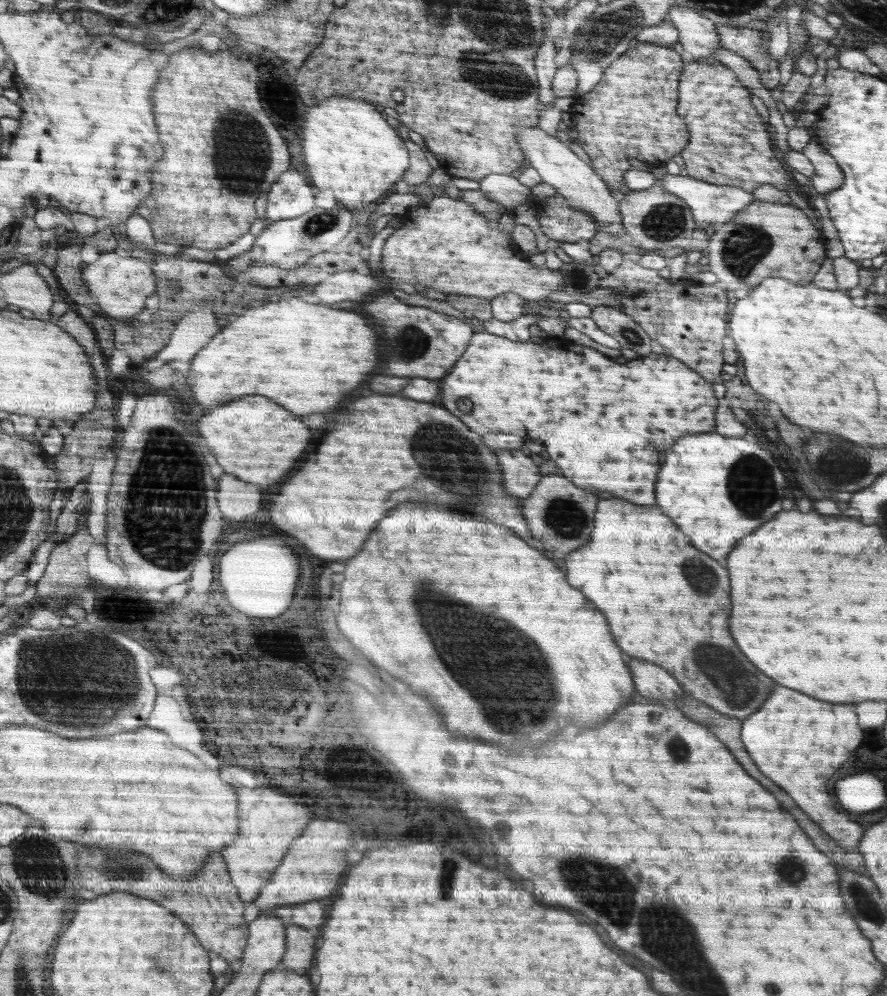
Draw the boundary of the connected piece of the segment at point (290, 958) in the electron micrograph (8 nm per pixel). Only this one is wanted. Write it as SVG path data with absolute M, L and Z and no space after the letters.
M286 926L286 950L277 970L306 974L314 960L316 936L300 926Z

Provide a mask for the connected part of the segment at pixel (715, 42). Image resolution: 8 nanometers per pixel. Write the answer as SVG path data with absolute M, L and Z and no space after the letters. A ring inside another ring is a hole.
M674 5L670 8L670 22L677 28L679 42L689 59L698 60L700 58L715 58L717 48L721 48L720 36L717 36L716 25L704 16L700 16L696 11L688 9L682 5Z

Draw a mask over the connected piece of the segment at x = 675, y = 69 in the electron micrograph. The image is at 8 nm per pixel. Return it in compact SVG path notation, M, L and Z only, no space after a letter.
M640 42L638 47L628 49L608 68L604 84L596 92L587 92L576 97L569 113L576 121L578 144L592 160L592 168L608 184L611 192L622 184L622 174L633 168L628 158L636 158L657 166L680 154L688 144L686 123L676 114L678 106L679 78L682 60L671 46Z

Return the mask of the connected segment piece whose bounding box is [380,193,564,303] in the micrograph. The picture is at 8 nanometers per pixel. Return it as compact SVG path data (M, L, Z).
M442 194L440 197L418 206L412 214L408 214L408 221L402 224L402 228L394 231L382 249L382 263L380 268L391 278L392 282L406 282L406 284L422 284L426 288L434 288L443 293L463 294L464 296L476 296L482 300L490 301L500 294L512 292L525 297L526 300L534 300L546 303L551 298L561 297L561 286L564 277L558 271L552 271L543 266L533 266L530 262L522 260L516 254L516 247L512 246L512 237L499 228L488 227L491 216L475 212L470 202L456 201Z

